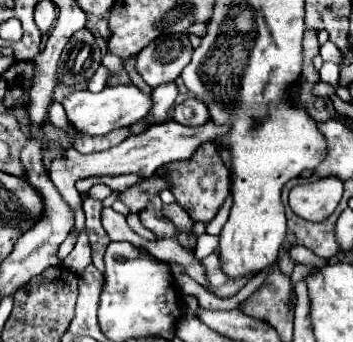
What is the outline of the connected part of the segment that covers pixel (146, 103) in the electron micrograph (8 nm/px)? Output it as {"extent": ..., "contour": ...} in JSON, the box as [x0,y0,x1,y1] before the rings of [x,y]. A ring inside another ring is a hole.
{"extent":[63,85,153,135],"contour":[[[109,85],[99,93],[73,91],[63,99],[63,107],[77,131],[83,131],[87,135],[107,135],[113,129],[127,127],[145,119],[153,107],[153,97],[135,85]]]}

